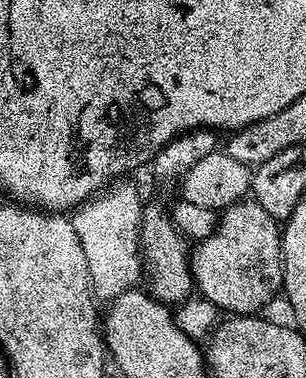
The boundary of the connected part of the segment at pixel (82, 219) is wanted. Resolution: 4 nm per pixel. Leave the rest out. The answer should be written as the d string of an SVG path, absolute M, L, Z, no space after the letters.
M118 181L110 189L97 193L92 199L78 205L71 216L75 232L83 248L83 254L86 255L88 276L92 282L93 294L98 301L111 302L127 289L136 287L140 283L139 278L142 279L143 276L143 260L140 255L140 229L144 207L143 203L141 204L138 188L127 181Z

